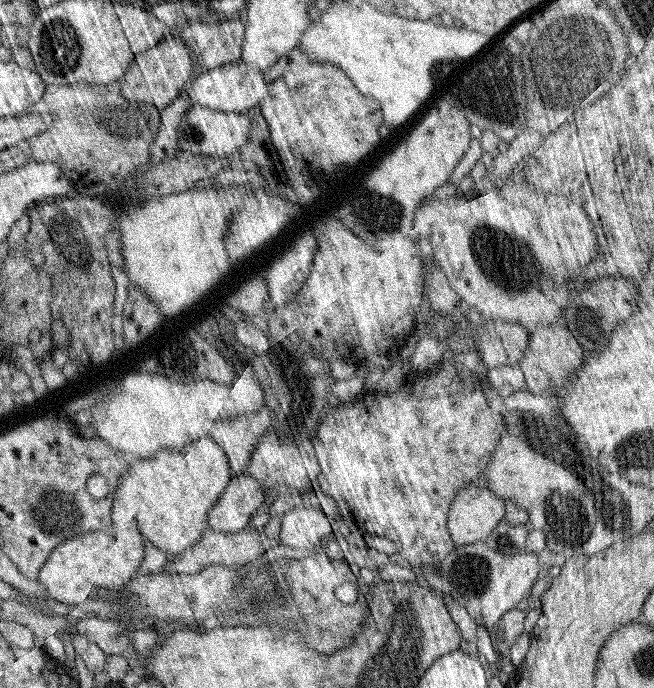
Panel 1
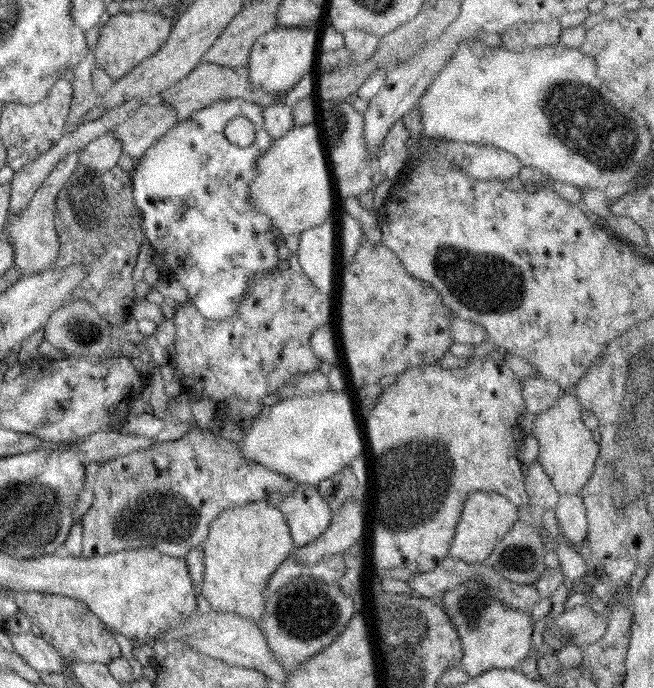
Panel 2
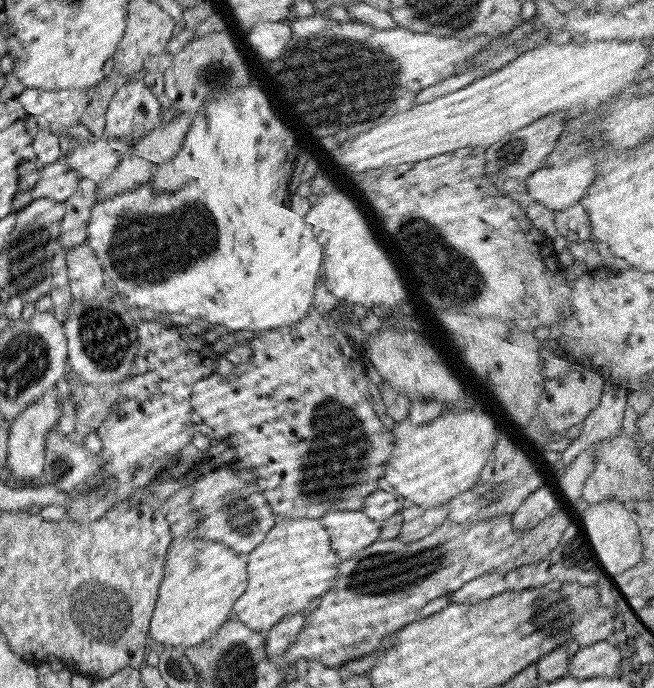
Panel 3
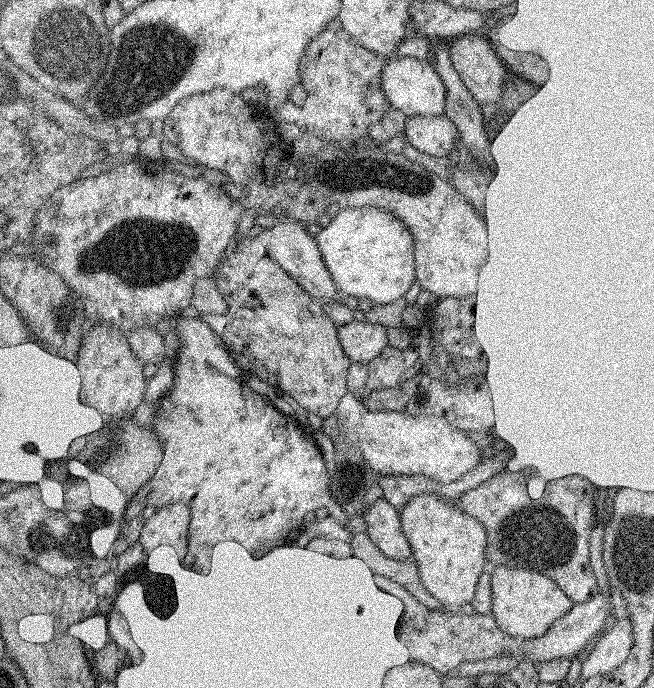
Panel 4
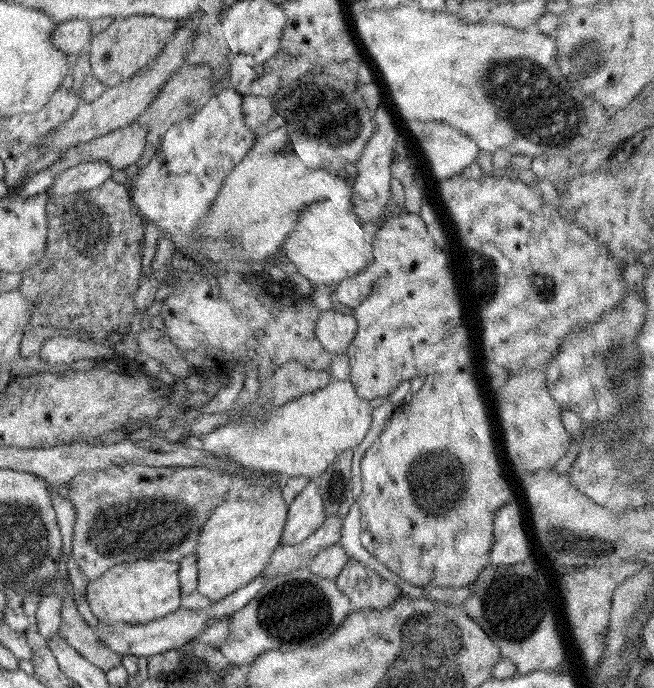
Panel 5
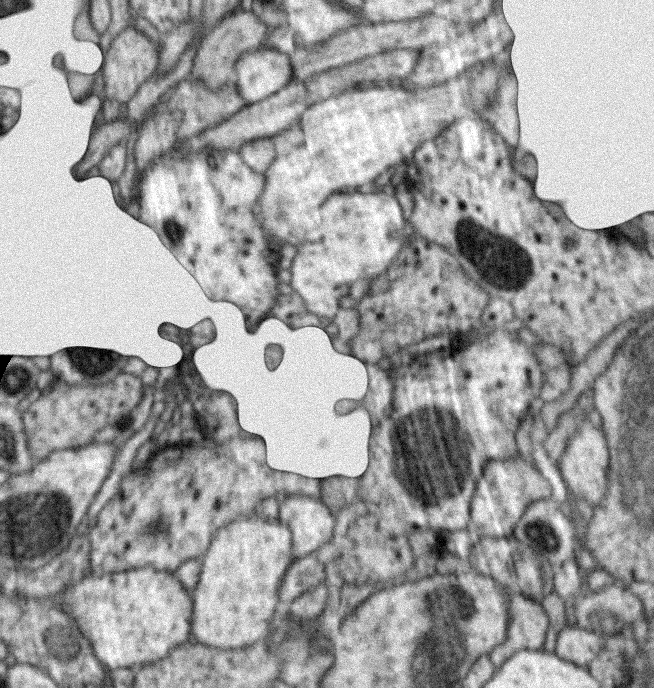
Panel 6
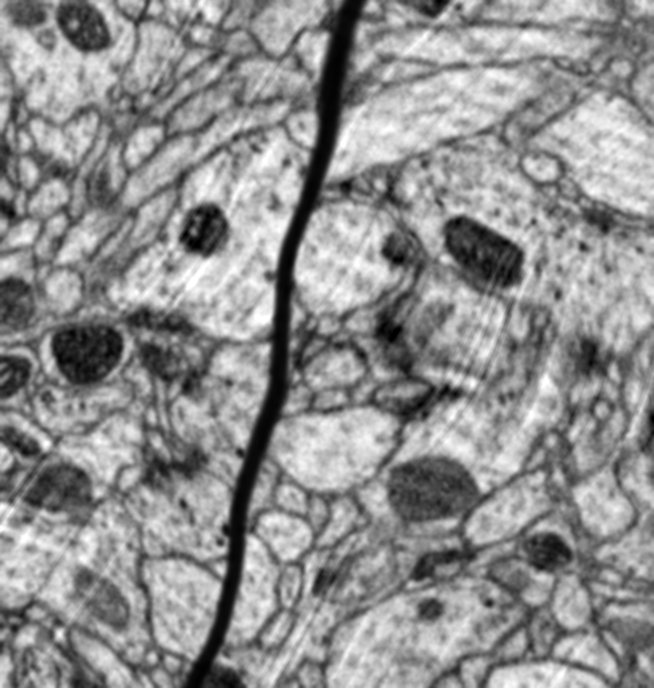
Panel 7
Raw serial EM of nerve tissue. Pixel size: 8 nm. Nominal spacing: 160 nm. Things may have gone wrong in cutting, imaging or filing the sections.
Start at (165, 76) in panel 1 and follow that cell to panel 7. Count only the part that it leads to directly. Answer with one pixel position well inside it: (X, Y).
(283, 16)

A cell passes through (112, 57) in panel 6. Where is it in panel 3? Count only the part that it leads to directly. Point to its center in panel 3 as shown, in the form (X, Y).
(148, 30)

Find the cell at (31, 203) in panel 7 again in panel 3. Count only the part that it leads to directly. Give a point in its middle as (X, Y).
(93, 160)

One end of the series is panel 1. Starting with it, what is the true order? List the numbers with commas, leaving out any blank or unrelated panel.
1, 4, 5, 2, 6, 7, 3

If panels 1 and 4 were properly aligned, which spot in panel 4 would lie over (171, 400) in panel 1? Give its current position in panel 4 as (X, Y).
(434, 434)

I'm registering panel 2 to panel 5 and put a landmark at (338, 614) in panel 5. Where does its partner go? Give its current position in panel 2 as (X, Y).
(345, 607)

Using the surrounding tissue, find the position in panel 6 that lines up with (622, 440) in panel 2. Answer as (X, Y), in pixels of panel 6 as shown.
(622, 423)

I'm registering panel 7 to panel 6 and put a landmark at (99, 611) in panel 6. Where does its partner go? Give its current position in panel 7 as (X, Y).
(137, 584)

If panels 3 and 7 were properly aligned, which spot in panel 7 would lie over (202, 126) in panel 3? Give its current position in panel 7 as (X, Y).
(230, 160)

